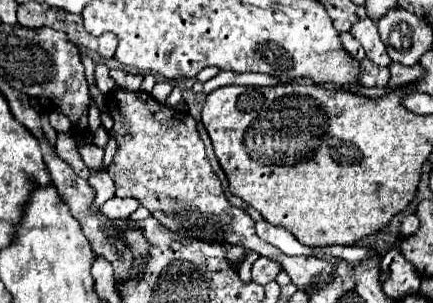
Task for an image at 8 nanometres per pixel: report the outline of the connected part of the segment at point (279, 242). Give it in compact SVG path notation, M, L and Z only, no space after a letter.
M264 219L256 223L256 231L258 231L258 235L260 235L266 243L278 247L278 249L280 249L282 253L286 253L286 255L310 255L310 257L322 257L322 247L316 247L316 249L306 247L306 245L302 245L288 229L274 227L274 225L270 225L270 223L264 221Z

